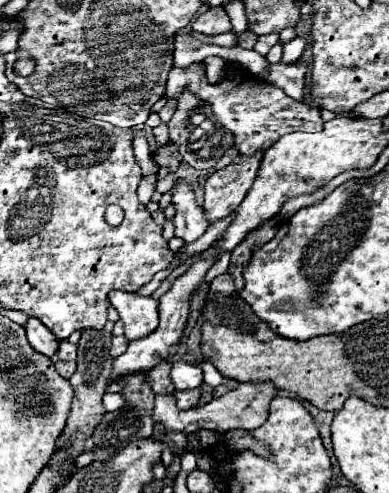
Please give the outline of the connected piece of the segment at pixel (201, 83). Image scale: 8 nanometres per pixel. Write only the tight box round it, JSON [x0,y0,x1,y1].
[165,63,323,154]

